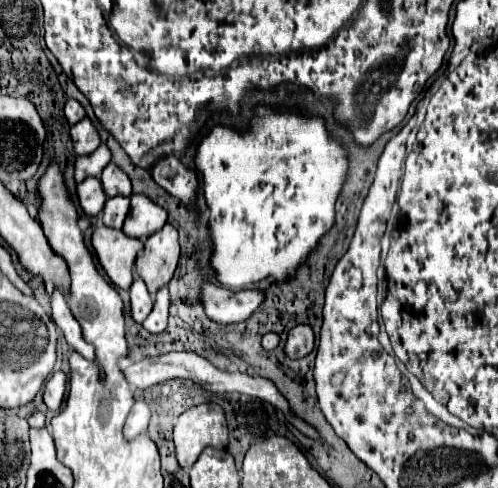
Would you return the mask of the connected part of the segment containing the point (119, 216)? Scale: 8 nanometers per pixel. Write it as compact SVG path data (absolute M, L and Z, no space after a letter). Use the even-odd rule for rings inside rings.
M112 197L106 201L104 211L102 211L102 223L112 229L122 229L124 219L128 215L130 199L128 197Z

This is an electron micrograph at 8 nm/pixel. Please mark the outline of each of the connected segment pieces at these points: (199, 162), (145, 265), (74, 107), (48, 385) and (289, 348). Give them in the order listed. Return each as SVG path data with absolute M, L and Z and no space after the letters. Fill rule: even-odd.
M258 107L252 129L246 133L220 125L214 127L196 151L196 167L204 175L204 195L210 207L210 233L214 241L210 263L216 269L216 279L224 287L240 291L266 275L278 281L294 275L310 249L334 225L334 203L342 189L348 161L340 141L326 133L322 119L306 119Z
M166 223L160 231L148 237L144 243L144 253L136 259L136 273L144 279L150 295L156 295L156 291L172 279L178 257L178 231Z
M68 99L66 101L66 107L64 107L64 113L66 113L66 119L68 119L68 123L70 125L74 125L76 121L80 121L80 119L84 119L84 107L76 101L76 99Z
M56 371L42 387L42 399L50 411L60 409L60 403L64 399L64 391L66 391L66 373Z
M296 325L294 329L290 329L288 341L284 347L284 351L290 359L308 355L312 351L312 347L314 347L314 333L312 333L310 325Z

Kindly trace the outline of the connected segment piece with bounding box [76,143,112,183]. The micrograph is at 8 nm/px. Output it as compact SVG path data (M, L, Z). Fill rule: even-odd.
M102 143L94 153L76 159L76 183L84 181L86 177L100 177L104 167L110 163L110 149Z

